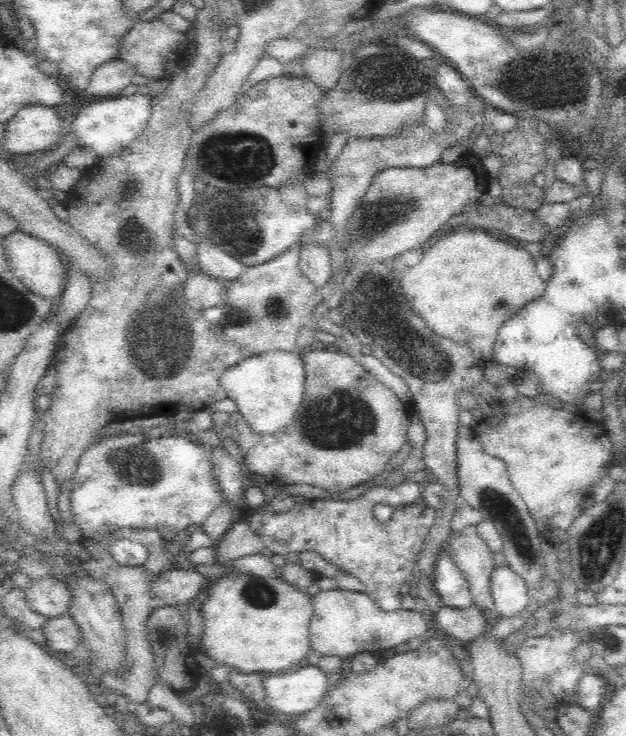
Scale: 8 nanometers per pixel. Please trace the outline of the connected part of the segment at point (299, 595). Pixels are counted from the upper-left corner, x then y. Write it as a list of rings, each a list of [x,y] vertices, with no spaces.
[[[228,568],[220,580],[208,586],[208,600],[200,604],[200,610],[204,628],[196,648],[204,648],[218,666],[230,666],[248,674],[278,674],[300,660],[314,658],[308,636],[314,612],[310,594],[296,590],[282,578],[268,578],[266,586],[266,580]]]

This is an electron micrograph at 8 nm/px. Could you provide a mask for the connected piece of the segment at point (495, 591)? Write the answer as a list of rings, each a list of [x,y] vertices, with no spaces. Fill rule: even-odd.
[[[500,566],[494,570],[490,586],[494,610],[500,618],[514,618],[520,616],[524,608],[534,608],[534,600],[526,588],[526,582],[508,566]]]

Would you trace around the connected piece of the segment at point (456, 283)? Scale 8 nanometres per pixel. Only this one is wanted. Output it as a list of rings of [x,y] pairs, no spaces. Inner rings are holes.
[[[472,228],[464,232],[452,232],[442,236],[432,248],[428,248],[420,260],[420,264],[412,266],[402,276],[402,294],[412,304],[416,316],[424,318],[428,328],[436,332],[436,336],[444,336],[456,344],[466,344],[474,358],[492,360],[494,358],[494,342],[498,340],[498,330],[506,320],[516,316],[530,300],[538,298],[546,290],[548,282],[538,274],[536,258],[530,256],[524,248],[514,246],[512,240],[488,232],[484,228]]]

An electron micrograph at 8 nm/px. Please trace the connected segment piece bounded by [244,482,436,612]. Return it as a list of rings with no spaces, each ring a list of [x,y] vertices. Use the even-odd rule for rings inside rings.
[[[402,482],[398,486],[380,484],[356,500],[346,500],[346,502],[344,500],[304,500],[302,504],[296,504],[288,512],[274,512],[262,506],[258,510],[246,512],[244,520],[250,526],[250,530],[260,536],[264,548],[274,552],[274,556],[278,554],[282,558],[288,558],[294,552],[298,554],[316,552],[320,554],[320,558],[334,564],[338,570],[348,572],[350,576],[358,578],[358,582],[364,584],[364,594],[368,594],[380,608],[384,608],[386,612],[394,612],[402,608],[400,606],[404,598],[404,594],[400,594],[402,586],[414,584],[414,566],[420,558],[420,550],[424,548],[424,540],[436,520],[436,510],[428,508],[420,500],[422,500],[422,484],[414,484],[414,482]],[[378,504],[396,508],[394,516],[388,522],[378,522],[374,518],[374,510]]]

